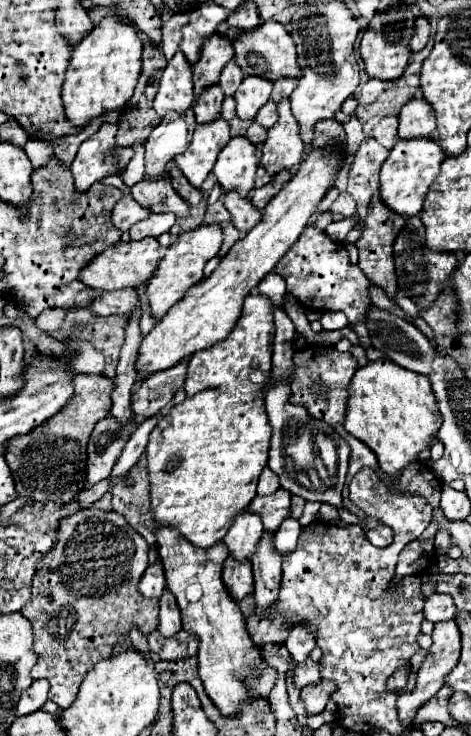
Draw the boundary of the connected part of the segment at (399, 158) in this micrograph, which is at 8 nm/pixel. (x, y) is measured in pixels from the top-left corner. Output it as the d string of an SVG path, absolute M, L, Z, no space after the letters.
M412 138L412 140L398 140L396 146L390 150L388 160L380 172L380 198L382 202L392 208L400 216L418 216L422 210L422 202L432 180L440 172L440 164L446 158L438 142L430 138Z

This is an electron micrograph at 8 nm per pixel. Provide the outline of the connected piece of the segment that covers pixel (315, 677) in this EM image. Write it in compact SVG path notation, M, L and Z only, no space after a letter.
M308 658L302 664L296 664L292 676L294 676L294 684L298 688L304 688L312 682L320 682L320 678L322 678L320 676L320 662L314 662L314 660Z

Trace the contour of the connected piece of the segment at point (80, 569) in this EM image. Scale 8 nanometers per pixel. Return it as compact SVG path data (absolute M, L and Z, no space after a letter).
M96 508L78 510L62 520L56 546L36 566L32 596L22 608L22 616L28 618L34 628L34 650L38 656L30 676L34 680L46 678L50 682L50 700L64 710L74 702L86 672L100 660L110 658L122 636L126 636L132 628L138 628L144 636L156 630L158 600L148 600L138 592L138 582L148 568L148 542L134 528L130 528L130 524L118 512Z

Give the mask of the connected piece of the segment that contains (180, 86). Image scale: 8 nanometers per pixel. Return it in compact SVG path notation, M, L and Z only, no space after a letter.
M178 50L174 58L168 62L160 80L160 88L154 100L154 110L158 112L158 116L164 116L166 112L188 110L194 100L192 88L192 68L186 56Z

